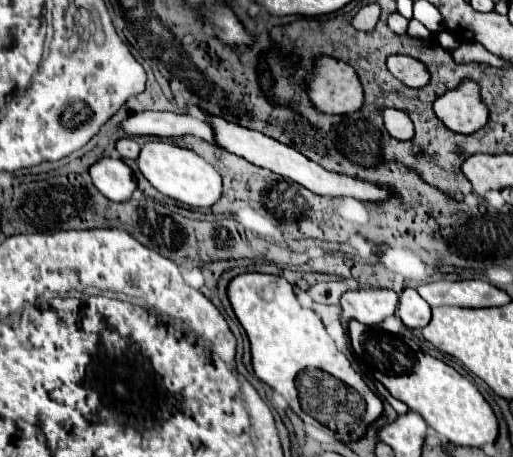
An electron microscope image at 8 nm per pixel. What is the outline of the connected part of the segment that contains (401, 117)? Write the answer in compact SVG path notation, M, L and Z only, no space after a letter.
M385 109L383 111L383 119L385 119L385 129L389 131L391 137L395 139L411 139L415 129L413 129L413 121L409 119L409 115L401 109Z

